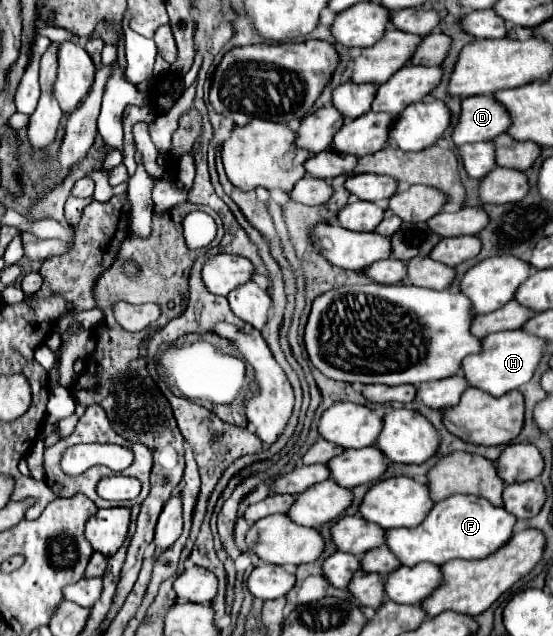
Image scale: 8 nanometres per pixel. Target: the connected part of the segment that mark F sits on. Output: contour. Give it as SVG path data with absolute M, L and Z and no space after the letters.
M458 494L458 496L450 496L450 500L442 500L442 502L434 504L434 508L430 510L430 514L426 516L426 520L420 526L388 530L386 532L386 546L398 556L398 560L404 566L416 566L420 562L432 562L432 564L442 566L442 564L456 560L456 558L482 560L482 558L488 558L490 554L494 554L496 550L500 550L512 538L514 524L516 524L516 518L510 516L510 512L506 512L504 508L492 506L486 498Z

